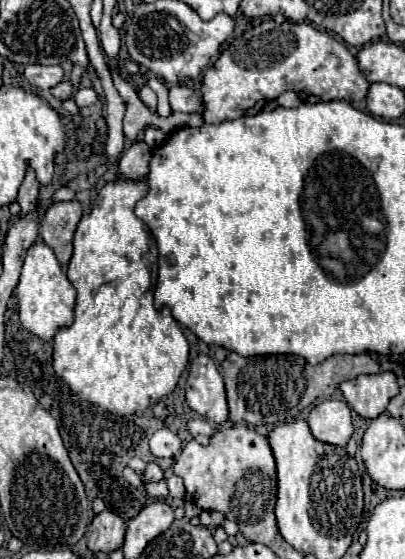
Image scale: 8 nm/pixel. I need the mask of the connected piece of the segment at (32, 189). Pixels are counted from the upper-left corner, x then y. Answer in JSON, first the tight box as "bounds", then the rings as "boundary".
{"bounds":[18,166,40,214],"boundary":[[[28,166],[26,178],[24,178],[24,182],[20,186],[20,192],[18,192],[18,202],[20,202],[20,208],[22,208],[24,214],[28,214],[28,212],[32,212],[36,208],[38,192],[40,192],[40,184],[36,180],[34,170]]]}

